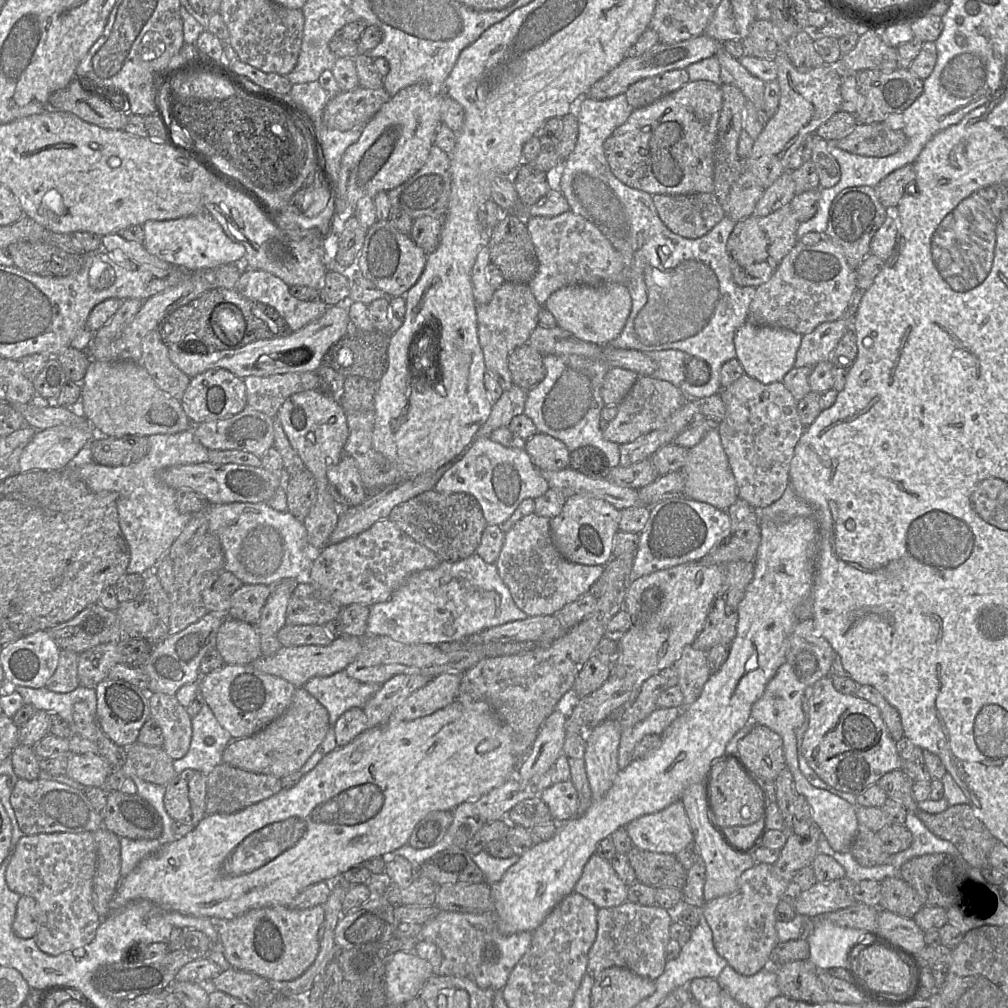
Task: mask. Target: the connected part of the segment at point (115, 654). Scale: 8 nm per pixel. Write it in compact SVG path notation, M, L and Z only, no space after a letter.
M111 642L97 645L79 654L79 686L95 689L108 678L110 669L121 663L118 643Z

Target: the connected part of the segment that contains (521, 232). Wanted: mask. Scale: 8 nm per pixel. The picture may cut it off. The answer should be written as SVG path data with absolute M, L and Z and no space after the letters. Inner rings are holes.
M509 213L493 228L487 248L490 263L497 266L506 282L528 284L538 270L538 258L527 225Z

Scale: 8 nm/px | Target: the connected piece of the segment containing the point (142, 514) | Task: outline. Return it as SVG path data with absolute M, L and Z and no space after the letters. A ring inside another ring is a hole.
M193 423L187 430L182 431L182 432L177 432L177 433L174 433L174 434L154 434L154 435L150 435L150 436L148 436L148 441L149 441L149 450L148 450L147 454L141 460L139 460L138 462L130 464L130 465L126 465L126 466L105 466L105 465L98 464L90 458L90 454L87 453L87 447L86 447L86 448L82 449L70 461L70 463L66 467L64 467L62 470L52 470L52 471L62 471L63 473L67 473L69 475L69 477L75 477L77 479L82 480L87 485L87 487L93 492L117 492L117 493L120 494L120 497L118 498L118 504L117 504L119 525L120 525L120 529L121 529L122 533L124 534L124 536L127 540L129 548L130 548L130 561L129 561L128 567L126 569L127 574L146 575L150 572L154 572L154 569L157 566L157 564L161 561L161 559L165 555L167 555L167 552L168 552L170 546L173 544L173 542L176 540L176 538L181 534L184 527L188 524L188 522L191 518L191 515L181 513L178 510L178 508L176 506L176 493L177 493L177 490L175 490L175 489L165 485L164 483L162 483L159 479L159 472L162 469L165 469L165 468L171 467L171 466L198 464L198 463L209 462L209 450L207 448L205 448L198 441L198 439L196 438L195 434L194 434L194 424Z

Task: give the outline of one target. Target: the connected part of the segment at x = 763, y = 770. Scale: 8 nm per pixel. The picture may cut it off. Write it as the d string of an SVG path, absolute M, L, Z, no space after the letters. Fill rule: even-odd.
M755 724L739 741L736 752L761 780L775 781L780 772L787 768L782 738L760 724Z

